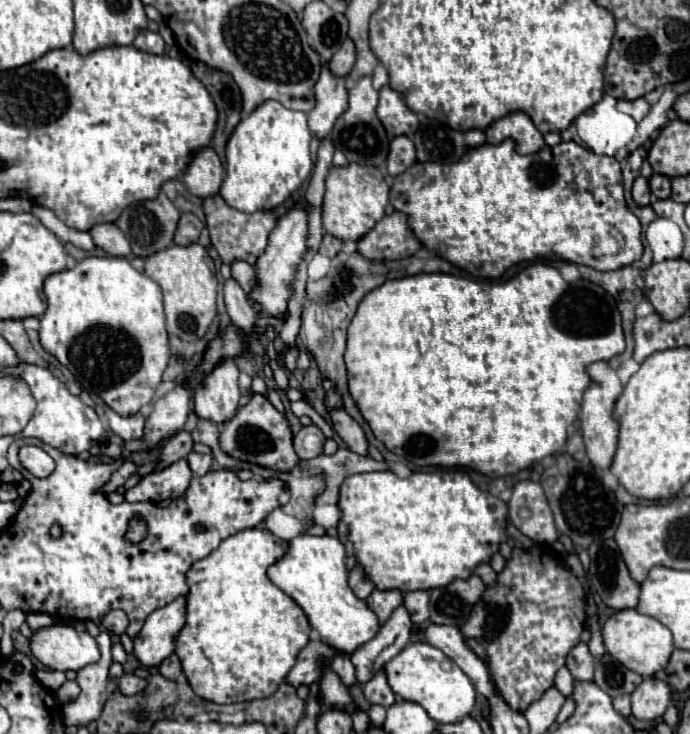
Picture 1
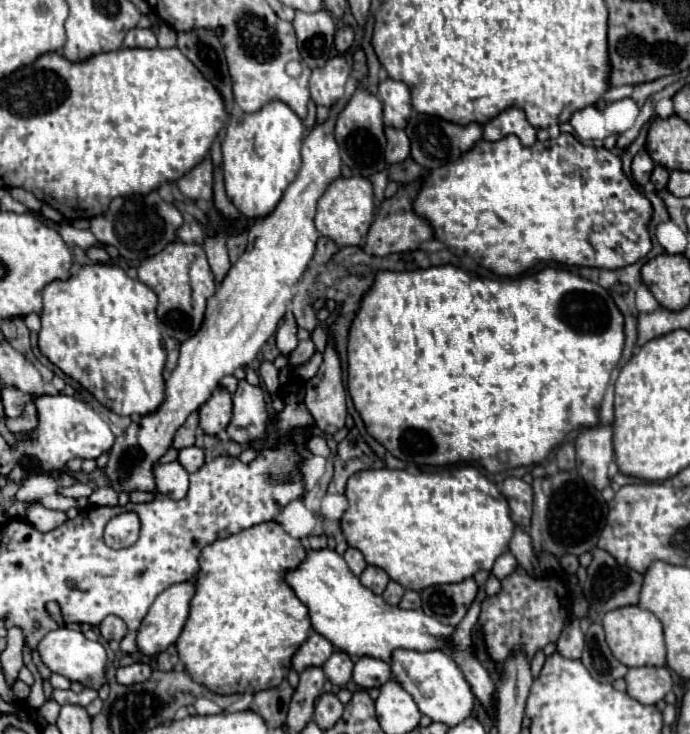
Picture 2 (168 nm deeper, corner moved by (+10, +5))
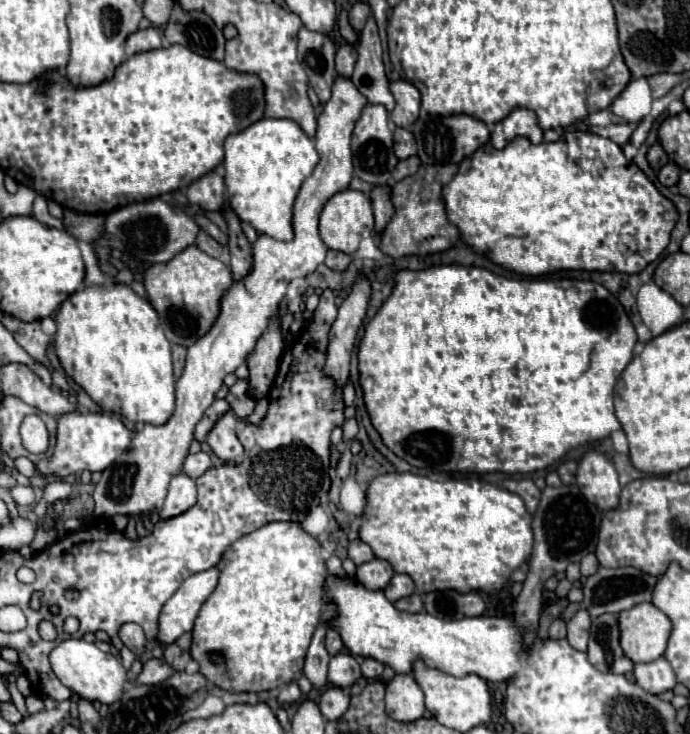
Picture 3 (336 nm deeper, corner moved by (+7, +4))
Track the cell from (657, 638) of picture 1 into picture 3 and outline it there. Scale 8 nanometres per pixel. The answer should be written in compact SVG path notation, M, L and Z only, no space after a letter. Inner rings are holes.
M645 602L619 614L621 646L631 662L653 662L663 656L671 634L671 620Z

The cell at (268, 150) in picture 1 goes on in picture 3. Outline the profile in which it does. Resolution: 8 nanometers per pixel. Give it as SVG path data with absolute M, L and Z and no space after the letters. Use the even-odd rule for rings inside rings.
M261 118L225 140L225 187L229 206L259 234L291 240L291 210L301 182L319 162L313 140L289 118Z

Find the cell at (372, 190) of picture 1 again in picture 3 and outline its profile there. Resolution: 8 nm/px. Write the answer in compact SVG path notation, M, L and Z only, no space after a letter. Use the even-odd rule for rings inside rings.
M341 190L339 194L331 196L329 202L323 206L321 218L319 218L319 234L327 248L339 250L345 254L353 254L359 248L359 242L367 236L373 236L375 230L375 218L373 218L373 206L371 200L359 192L359 190Z

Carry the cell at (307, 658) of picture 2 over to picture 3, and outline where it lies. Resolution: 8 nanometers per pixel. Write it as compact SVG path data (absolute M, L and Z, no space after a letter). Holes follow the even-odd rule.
M327 630L327 636L325 636L325 646L327 646L327 652L331 656L335 656L337 652L343 650L343 642L341 642L341 636L337 634L337 630Z

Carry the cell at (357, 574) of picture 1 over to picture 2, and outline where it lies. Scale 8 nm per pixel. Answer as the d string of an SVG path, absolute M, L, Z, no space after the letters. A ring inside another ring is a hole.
M350 547L350 549L346 549L346 553L344 553L344 561L348 563L348 567L352 569L352 573L354 575L360 575L364 569L366 569L366 559L364 559L364 555L358 551L358 549L354 549L354 547Z

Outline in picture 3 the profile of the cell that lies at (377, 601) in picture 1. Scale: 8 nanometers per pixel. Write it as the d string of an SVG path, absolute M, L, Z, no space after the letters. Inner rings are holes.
M371 560L371 562L365 562L361 566L357 566L357 572L355 572L355 578L367 588L367 590L383 590L389 580L393 578L393 568L389 562L385 560Z

